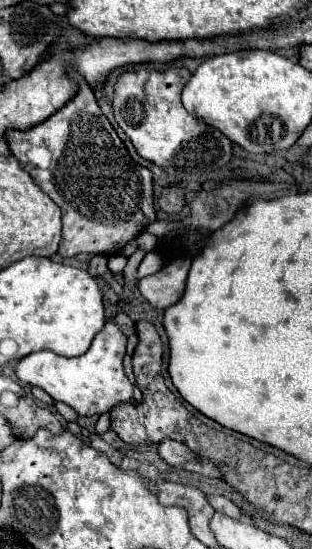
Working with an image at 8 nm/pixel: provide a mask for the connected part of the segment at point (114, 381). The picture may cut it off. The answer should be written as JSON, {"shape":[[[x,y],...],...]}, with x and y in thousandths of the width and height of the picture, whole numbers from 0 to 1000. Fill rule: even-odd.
{"shape":[[[346,585],[308,610],[288,636],[256,650],[192,650],[179,643],[96,643],[51,665],[64,694],[141,709],[173,730],[224,738],[250,756],[327,756],[378,734],[423,730],[423,698],[397,679],[391,654],[404,639],[404,614],[378,592]]]}

